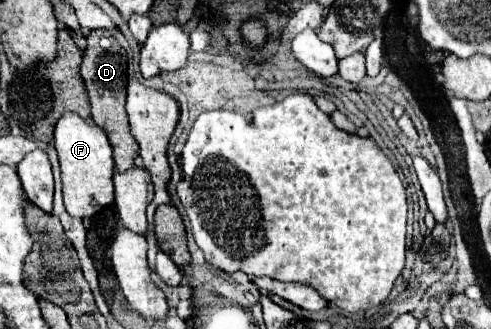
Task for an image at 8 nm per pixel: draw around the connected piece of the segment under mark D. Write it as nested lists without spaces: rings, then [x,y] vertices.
[[[91,30],[87,34],[87,48],[83,52],[83,62],[81,62],[81,76],[85,82],[85,90],[91,102],[91,118],[97,126],[105,130],[109,136],[111,148],[113,148],[113,158],[115,166],[119,170],[127,170],[133,166],[135,154],[139,150],[137,140],[131,134],[127,112],[125,112],[125,86],[127,86],[127,52],[117,44],[113,38],[113,44],[105,50],[101,46],[101,36],[109,34],[107,30]]]

